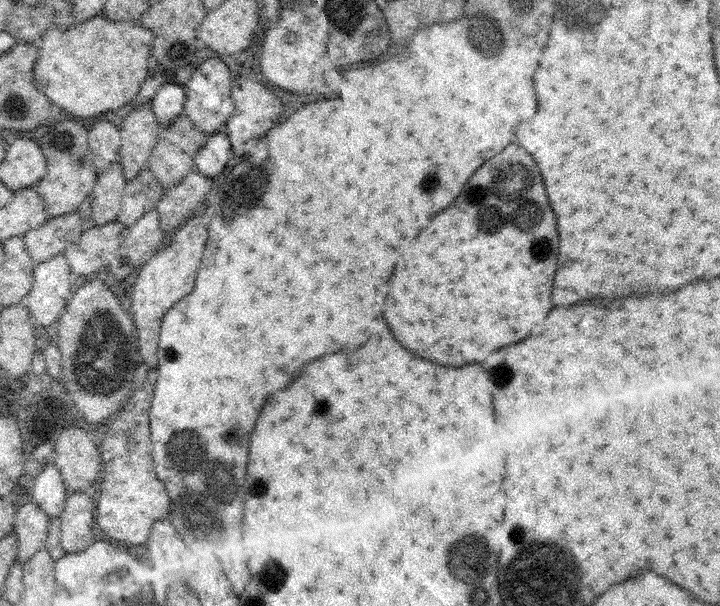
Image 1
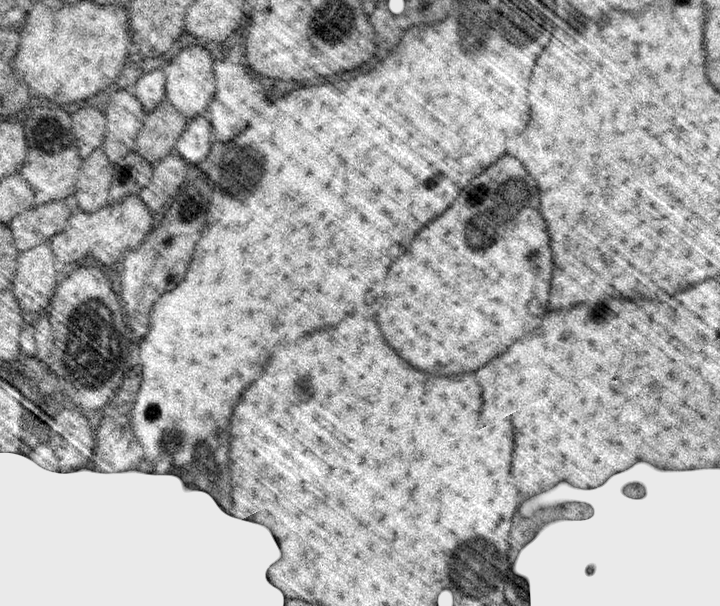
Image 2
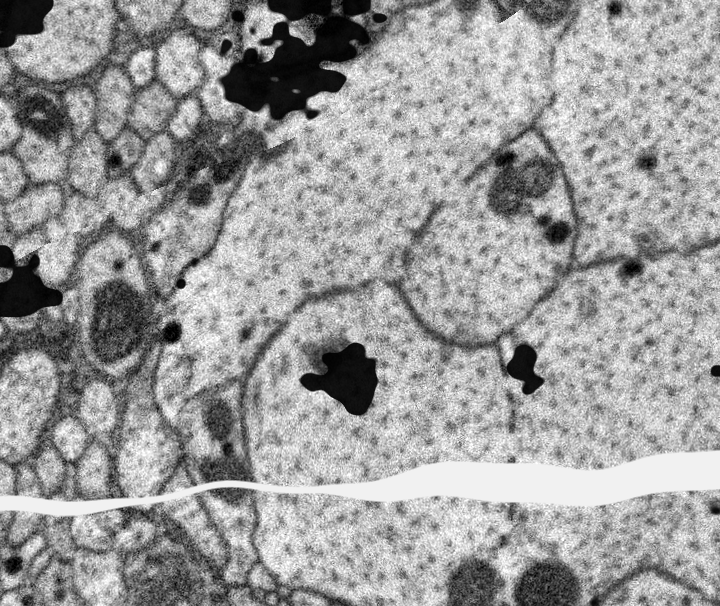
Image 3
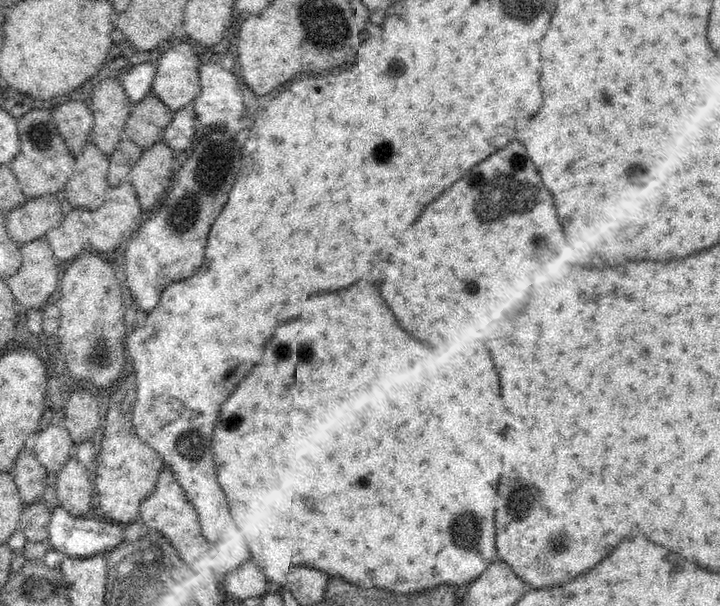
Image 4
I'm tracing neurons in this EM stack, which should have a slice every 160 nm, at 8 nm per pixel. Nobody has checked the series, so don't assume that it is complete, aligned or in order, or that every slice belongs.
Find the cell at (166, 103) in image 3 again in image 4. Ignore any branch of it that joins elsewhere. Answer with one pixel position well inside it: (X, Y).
(147, 122)

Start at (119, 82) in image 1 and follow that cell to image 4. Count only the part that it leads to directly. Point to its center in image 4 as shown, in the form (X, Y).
(52, 44)

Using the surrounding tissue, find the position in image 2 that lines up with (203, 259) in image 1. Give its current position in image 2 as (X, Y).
(194, 249)

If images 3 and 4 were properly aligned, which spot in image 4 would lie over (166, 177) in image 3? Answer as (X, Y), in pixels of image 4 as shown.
(172, 198)

